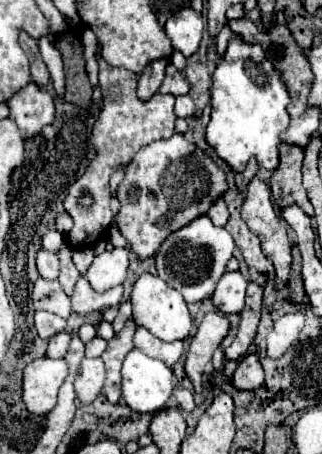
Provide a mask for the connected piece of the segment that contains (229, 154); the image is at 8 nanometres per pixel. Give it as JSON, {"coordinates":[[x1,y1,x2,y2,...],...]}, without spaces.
{"coordinates":[[235,34,227,46,221,64,213,72,211,120,205,138,215,148,217,156,223,158,235,172,243,172,249,158,257,158,259,166,275,170,279,164,279,144,281,144,279,136,289,126,289,112,287,112,289,102,291,96,287,92,285,82,281,80,281,72,267,60,261,44,247,44,239,34]]}

